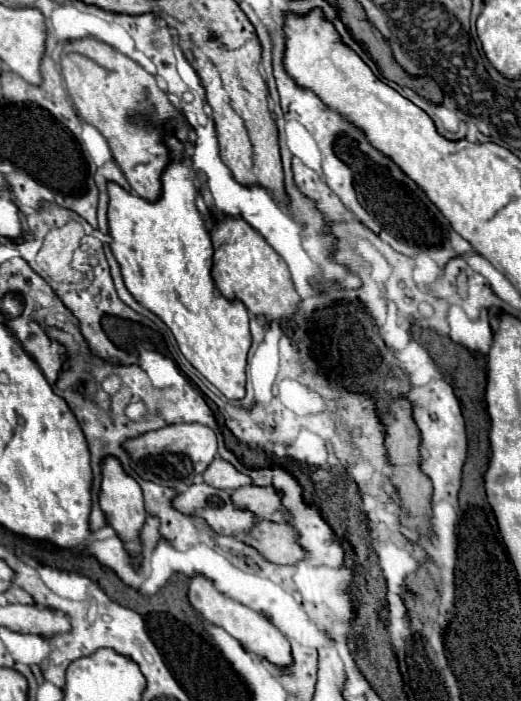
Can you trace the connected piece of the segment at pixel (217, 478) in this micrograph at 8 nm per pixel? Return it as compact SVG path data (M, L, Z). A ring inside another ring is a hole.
M215 457L209 467L203 471L203 481L215 489L237 489L243 485L249 485L249 477L239 473L231 463L223 461L221 457Z

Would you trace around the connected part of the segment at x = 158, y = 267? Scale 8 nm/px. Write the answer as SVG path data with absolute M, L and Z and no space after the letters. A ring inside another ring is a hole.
M171 133L165 137L165 143L169 145L173 161L167 165L161 177L163 193L159 201L149 203L143 197L131 195L119 185L109 183L109 235L113 239L111 251L121 265L129 293L139 301L141 307L155 313L171 329L183 357L229 401L239 401L245 397L245 367L247 353L253 341L249 331L249 313L245 305L241 305L241 301L229 301L213 293L213 245L209 229L205 225L205 215L199 211L197 205L199 189L195 187L193 163L185 151L185 145L177 141Z

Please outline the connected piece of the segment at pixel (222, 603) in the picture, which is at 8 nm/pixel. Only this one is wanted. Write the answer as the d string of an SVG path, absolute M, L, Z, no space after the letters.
M193 577L189 583L189 601L191 605L201 613L201 617L217 627L221 627L223 631L227 631L233 639L237 639L241 643L241 647L249 653L253 653L257 659L265 659L271 665L279 667L279 669L289 669L293 665L293 655L291 655L291 645L287 641L287 637L273 625L269 623L263 615L247 609L245 605L229 599L227 595L223 595L221 591L217 591L213 587L211 581L207 581L205 577Z

